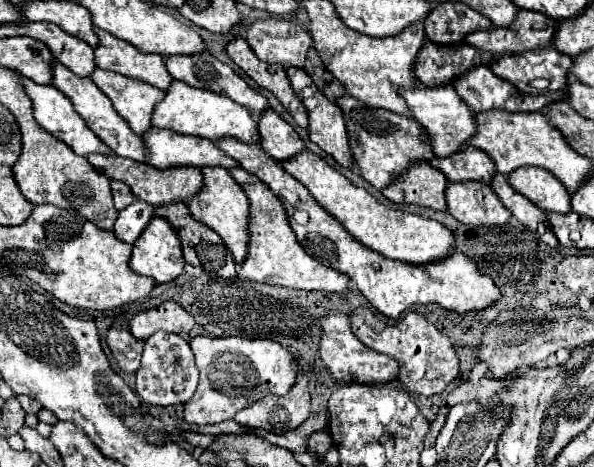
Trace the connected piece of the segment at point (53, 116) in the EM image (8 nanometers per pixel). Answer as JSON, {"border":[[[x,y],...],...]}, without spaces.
{"border":[[[29,79],[23,81],[23,87],[27,91],[27,95],[33,101],[33,115],[37,119],[37,123],[49,131],[51,135],[55,135],[57,139],[61,139],[63,143],[67,143],[77,155],[91,155],[91,153],[103,153],[103,155],[113,155],[113,151],[109,151],[109,147],[105,147],[101,143],[101,139],[97,139],[97,135],[93,135],[93,131],[87,127],[87,123],[81,119],[81,115],[77,115],[77,111],[73,111],[73,105],[69,103],[69,99],[65,99],[65,95],[61,95],[61,91],[57,91],[57,87],[53,85],[37,85]]]}

